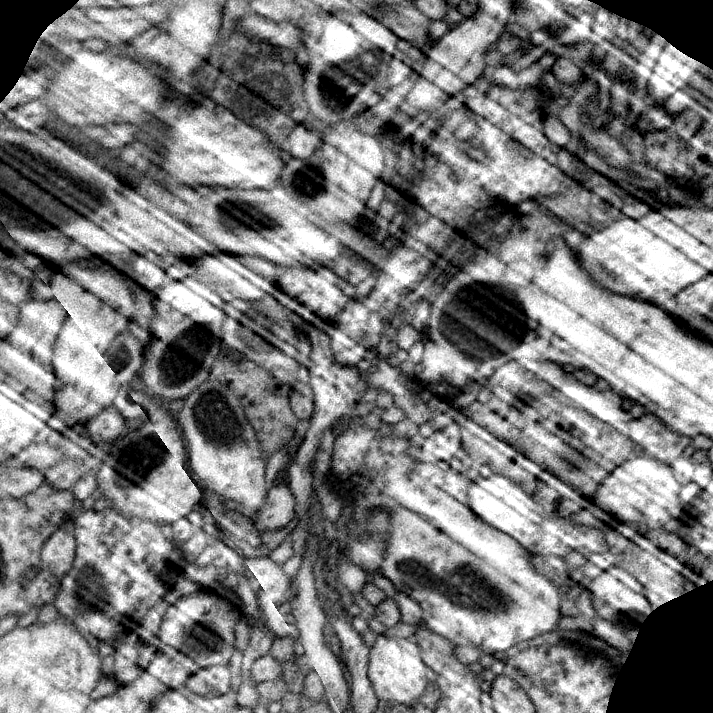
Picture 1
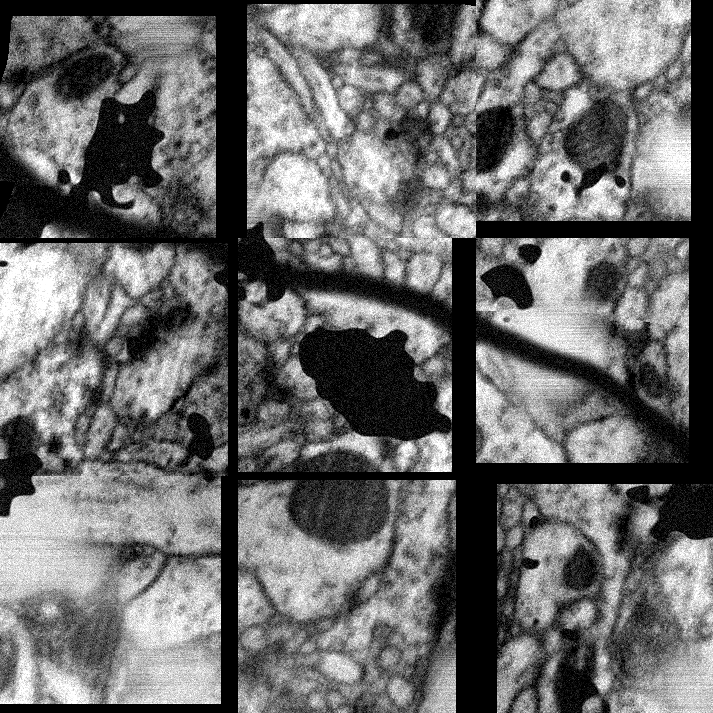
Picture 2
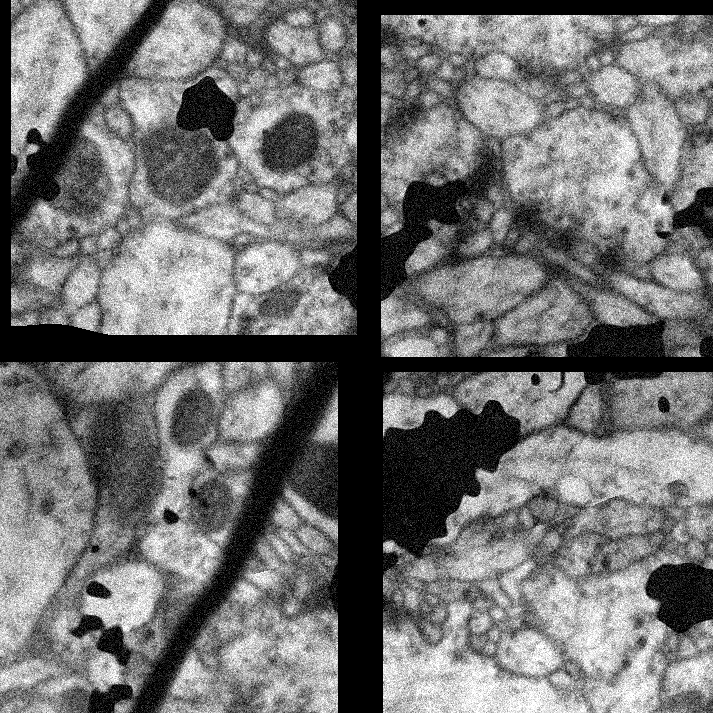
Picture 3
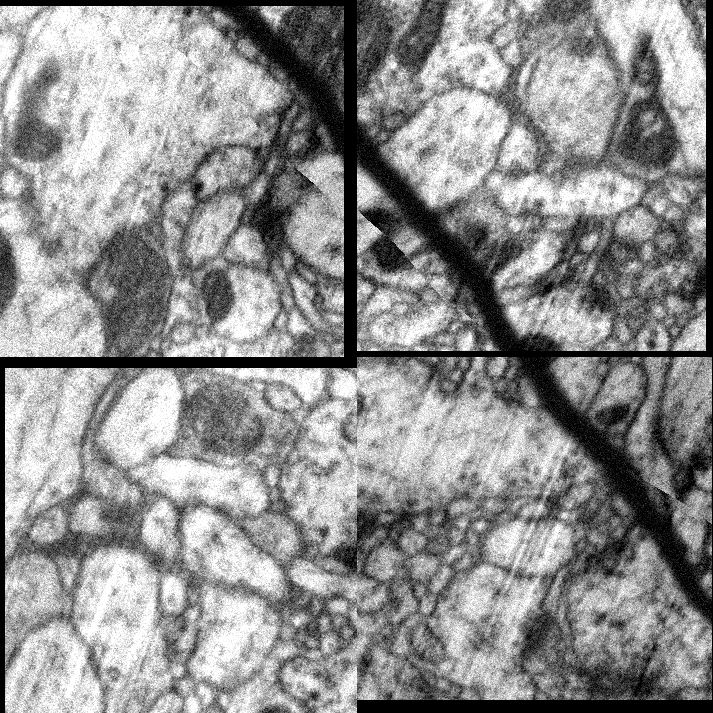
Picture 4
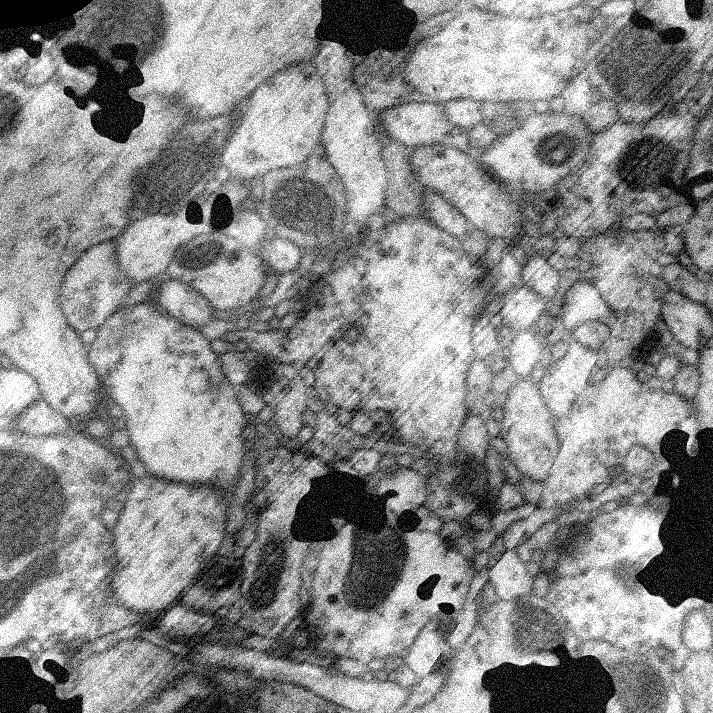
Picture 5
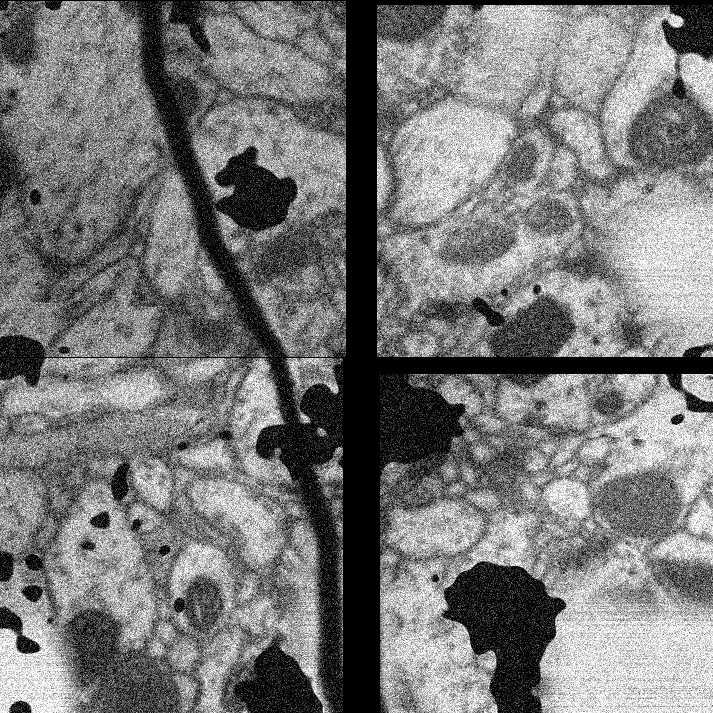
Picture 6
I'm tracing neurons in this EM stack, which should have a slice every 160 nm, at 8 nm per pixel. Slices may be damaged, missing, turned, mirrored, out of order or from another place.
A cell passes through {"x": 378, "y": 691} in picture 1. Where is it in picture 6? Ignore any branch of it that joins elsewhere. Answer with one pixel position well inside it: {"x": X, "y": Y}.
{"x": 448, "y": 528}

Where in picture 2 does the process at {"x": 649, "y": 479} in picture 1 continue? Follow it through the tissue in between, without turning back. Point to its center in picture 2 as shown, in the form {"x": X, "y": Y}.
{"x": 167, "y": 357}

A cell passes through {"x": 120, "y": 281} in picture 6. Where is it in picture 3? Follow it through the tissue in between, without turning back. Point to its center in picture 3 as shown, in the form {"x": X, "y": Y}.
{"x": 125, "y": 597}

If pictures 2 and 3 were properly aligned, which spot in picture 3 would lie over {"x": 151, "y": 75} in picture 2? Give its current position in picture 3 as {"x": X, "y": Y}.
{"x": 655, "y": 222}

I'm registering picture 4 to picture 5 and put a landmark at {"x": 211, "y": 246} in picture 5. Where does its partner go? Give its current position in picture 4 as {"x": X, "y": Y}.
{"x": 217, "y": 311}

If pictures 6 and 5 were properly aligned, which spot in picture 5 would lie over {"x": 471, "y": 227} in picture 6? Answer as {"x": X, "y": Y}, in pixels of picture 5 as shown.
{"x": 257, "y": 523}

